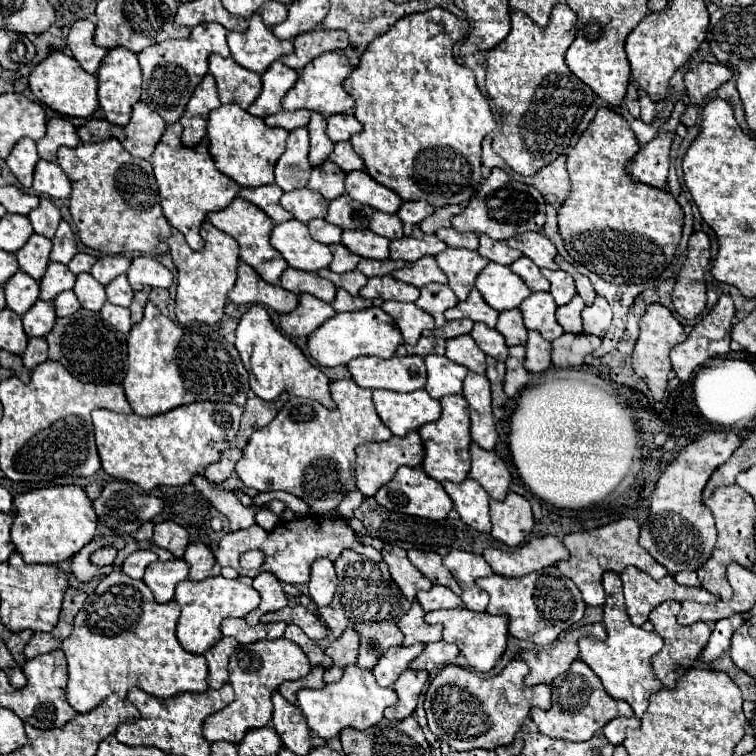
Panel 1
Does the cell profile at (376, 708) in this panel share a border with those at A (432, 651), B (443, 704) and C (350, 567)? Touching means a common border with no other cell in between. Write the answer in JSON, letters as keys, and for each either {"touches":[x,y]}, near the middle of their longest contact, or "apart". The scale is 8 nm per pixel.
{"A":"apart","B":"apart","C":{"touches":[362,668]}}

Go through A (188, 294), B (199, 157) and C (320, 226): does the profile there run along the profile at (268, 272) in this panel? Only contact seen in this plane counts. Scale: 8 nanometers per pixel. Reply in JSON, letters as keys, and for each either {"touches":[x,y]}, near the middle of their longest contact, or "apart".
{"A":{"touches":[228,235]},"B":{"touches":[222,208]},"C":"apart"}

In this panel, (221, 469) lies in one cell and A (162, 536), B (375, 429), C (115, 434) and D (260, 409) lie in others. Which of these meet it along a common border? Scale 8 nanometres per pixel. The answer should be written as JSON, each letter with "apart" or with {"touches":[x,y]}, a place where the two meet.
{"A":"apart","B":{"touches":[237,461]},"C":{"touches":[211,463]},"D":{"touches":[235,447]}}

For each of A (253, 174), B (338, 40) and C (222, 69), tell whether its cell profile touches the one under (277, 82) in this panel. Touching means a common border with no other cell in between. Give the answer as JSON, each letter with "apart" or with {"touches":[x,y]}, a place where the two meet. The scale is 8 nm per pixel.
{"A":{"touches":[254,115]},"B":{"touches":[287,65]},"C":{"touches":[258,94]}}

